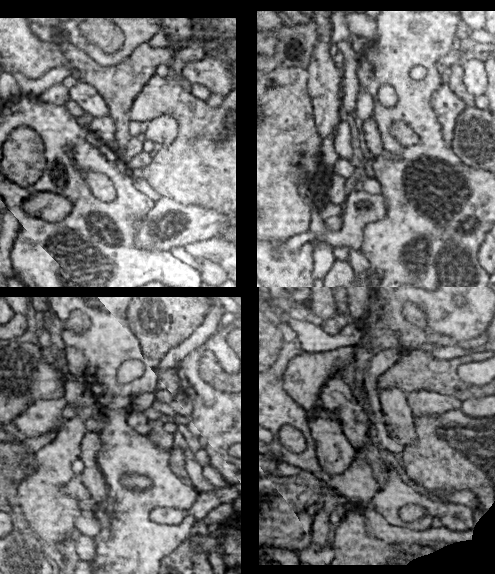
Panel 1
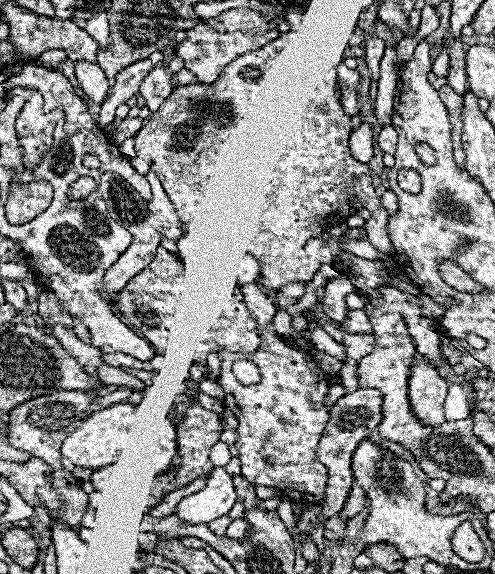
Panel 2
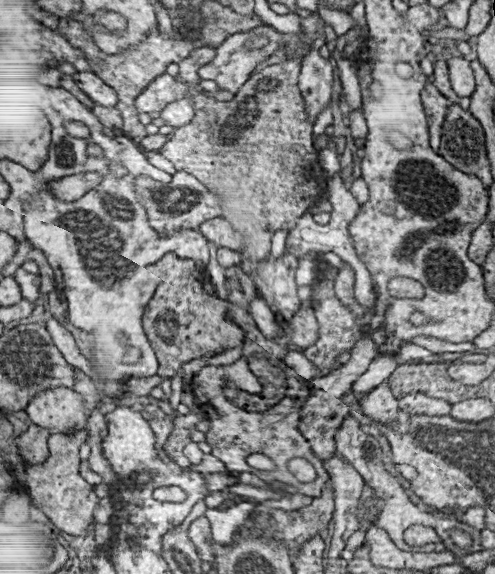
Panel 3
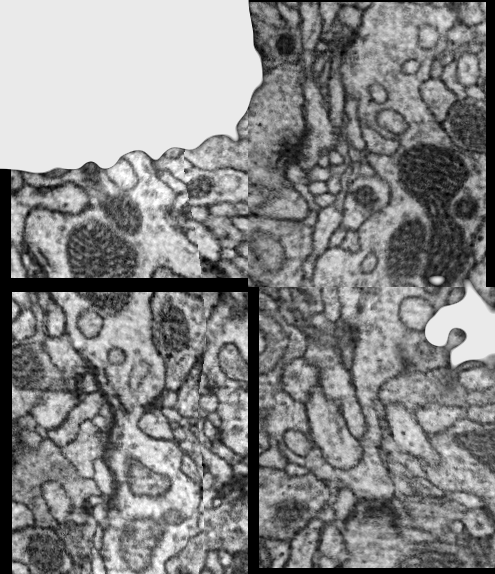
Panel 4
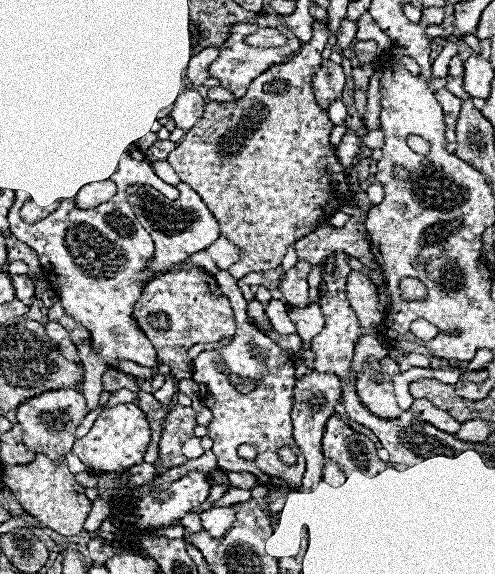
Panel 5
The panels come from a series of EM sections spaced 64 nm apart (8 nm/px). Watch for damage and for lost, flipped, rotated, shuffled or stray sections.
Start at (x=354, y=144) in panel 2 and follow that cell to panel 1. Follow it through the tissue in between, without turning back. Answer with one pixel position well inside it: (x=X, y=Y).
(x=345, y=169)

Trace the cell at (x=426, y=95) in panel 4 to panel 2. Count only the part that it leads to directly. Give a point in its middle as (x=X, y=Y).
(x=454, y=103)

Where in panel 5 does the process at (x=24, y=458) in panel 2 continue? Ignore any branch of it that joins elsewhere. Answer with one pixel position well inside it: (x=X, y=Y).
(x=12, y=452)

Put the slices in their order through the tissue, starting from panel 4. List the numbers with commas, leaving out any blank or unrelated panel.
4, 1, 3, 5, 2

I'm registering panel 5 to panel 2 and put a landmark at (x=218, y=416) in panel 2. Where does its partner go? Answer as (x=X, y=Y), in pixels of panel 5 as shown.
(x=193, y=410)

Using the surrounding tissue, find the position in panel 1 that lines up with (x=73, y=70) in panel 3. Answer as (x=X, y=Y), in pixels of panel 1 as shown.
(x=72, y=84)

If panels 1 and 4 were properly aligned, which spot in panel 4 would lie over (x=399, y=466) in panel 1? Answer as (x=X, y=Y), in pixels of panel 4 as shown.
(x=413, y=471)

